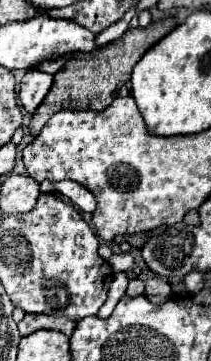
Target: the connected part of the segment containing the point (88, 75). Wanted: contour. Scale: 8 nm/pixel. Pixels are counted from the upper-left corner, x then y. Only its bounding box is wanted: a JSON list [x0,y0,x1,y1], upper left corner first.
[29,19,175,137]

